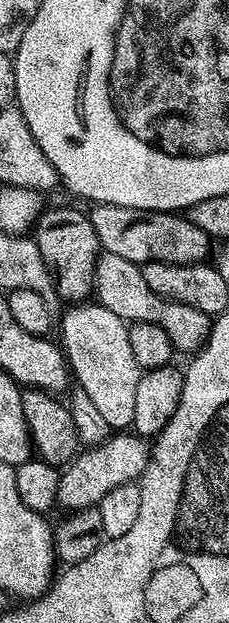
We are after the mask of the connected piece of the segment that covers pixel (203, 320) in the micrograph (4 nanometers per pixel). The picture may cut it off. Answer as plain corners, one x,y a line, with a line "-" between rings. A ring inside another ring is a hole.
105,252
99,254
93,273
92,288
99,305
106,307
106,311
114,311
118,319
126,323
152,323
162,327
177,354
195,355
208,341
213,318
195,307
186,307
182,303
174,303
154,295
154,291
146,287
146,279
142,279
140,266
130,263
130,259
122,259
122,255
110,255

